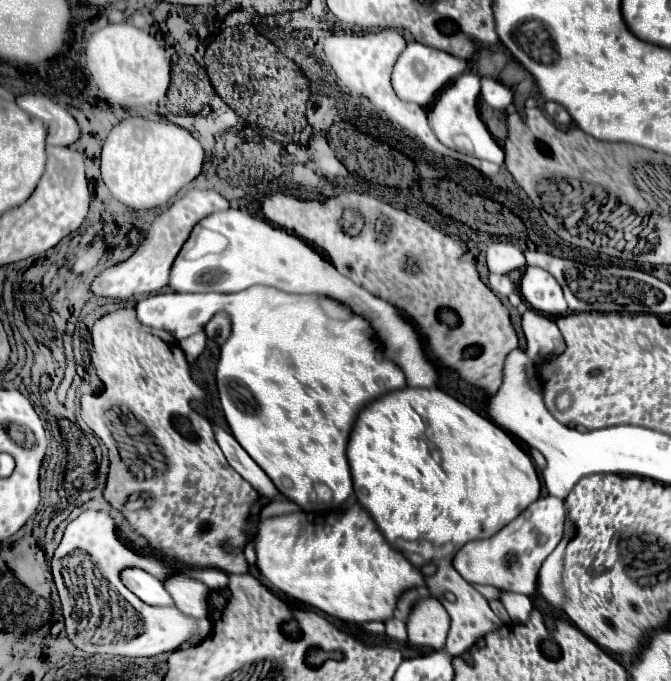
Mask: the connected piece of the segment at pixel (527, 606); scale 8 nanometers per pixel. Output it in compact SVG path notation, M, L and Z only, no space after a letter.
M506 591L506 593L502 593L500 601L504 603L508 615L510 615L514 621L520 621L520 623L528 621L528 615L530 615L530 611L532 611L532 601L530 601L530 597L520 595L520 593L510 593L510 591Z

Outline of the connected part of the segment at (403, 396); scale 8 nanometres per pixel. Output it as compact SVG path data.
M404 387L404 389L398 389L398 391L386 393L386 395L378 397L376 401L372 401L370 405L366 405L354 421L354 427L352 427L352 433L350 433L350 439L348 439L346 455L348 455L348 463L350 463L350 471L352 471L356 499L362 503L362 507L366 507L370 511L376 525L380 527L380 531L384 533L384 537L388 539L388 543L392 547L396 547L396 543L400 539L402 541L430 541L436 547L442 547L446 543L454 543L456 547L464 547L470 541L488 539L494 533L498 533L502 527L506 527L510 521L514 521L514 517L518 517L530 503L534 503L540 497L540 481L538 481L536 467L534 467L532 459L502 429L498 429L492 421L478 415L468 405L460 403L458 399L454 399L452 395L448 395L440 389Z

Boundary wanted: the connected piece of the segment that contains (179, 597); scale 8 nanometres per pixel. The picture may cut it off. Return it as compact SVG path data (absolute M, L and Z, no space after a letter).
M178 573L164 581L166 591L172 597L172 605L186 617L202 619L208 615L208 587L194 579L190 573Z

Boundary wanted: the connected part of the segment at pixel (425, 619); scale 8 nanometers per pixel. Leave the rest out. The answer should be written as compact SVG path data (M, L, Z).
M430 597L420 599L414 605L406 625L408 625L408 641L412 645L442 649L450 629L450 617L444 605L438 599Z

